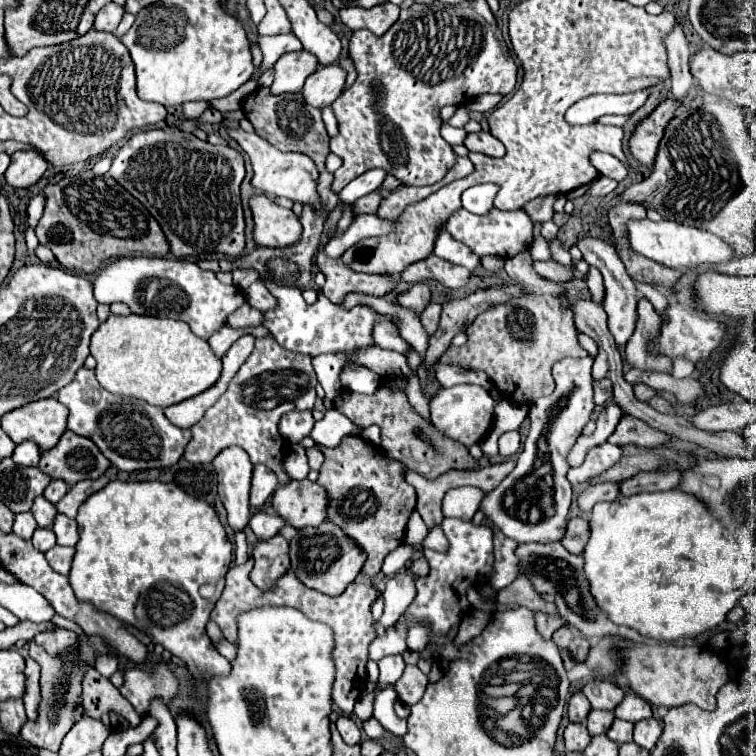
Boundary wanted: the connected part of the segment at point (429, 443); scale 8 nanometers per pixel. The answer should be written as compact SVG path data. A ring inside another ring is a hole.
M379 386L379 390L373 396L363 396L363 394L355 394L355 392L345 392L341 390L337 394L337 398L333 400L335 408L345 414L351 422L355 422L357 426L369 426L369 424L377 424L381 428L381 448L385 450L385 454L389 458L395 458L399 462L403 462L409 470L419 472L423 478L427 480L435 480L441 474L445 474L447 470L473 470L477 466L477 462L467 454L467 448L463 444L453 442L451 438L447 438L445 434L437 432L437 428L429 426L409 404L405 392L399 390L389 390L387 386Z

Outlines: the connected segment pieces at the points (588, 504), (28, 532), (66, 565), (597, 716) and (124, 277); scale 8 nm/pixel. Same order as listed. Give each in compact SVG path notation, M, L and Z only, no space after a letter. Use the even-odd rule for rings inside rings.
M601 482L601 484L593 484L589 486L579 498L577 498L577 504L581 510L585 512L591 512L591 508L597 504L597 502L603 502L603 500L617 500L619 498L619 482Z
M31 512L15 516L15 522L13 522L13 534L15 536L19 536L23 540L31 540L35 528L37 528L37 524L35 524L35 518Z
M53 546L49 552L45 552L49 566L59 572L59 574L67 574L71 570L71 562L75 556L74 547Z
M591 710L589 716L587 716L587 730L591 736L599 736L599 734L605 734L611 724L615 720L615 714L613 712L605 712L605 710Z
M119 258L99 272L97 280L93 282L93 290L97 302L101 304L125 302L135 314L183 320L203 340L209 340L227 324L229 314L247 304L243 290L235 288L233 284L221 284L213 272L201 270L193 262L175 258Z

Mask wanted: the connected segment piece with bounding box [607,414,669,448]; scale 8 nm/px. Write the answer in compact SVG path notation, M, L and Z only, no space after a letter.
M625 414L619 424L617 430L609 436L607 442L611 444L633 444L633 446L643 446L643 448L659 448L669 440L669 434L659 432L651 426L647 426L643 420L633 418L629 414Z

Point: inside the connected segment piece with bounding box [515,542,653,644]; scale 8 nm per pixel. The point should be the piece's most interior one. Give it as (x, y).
(550, 569)

